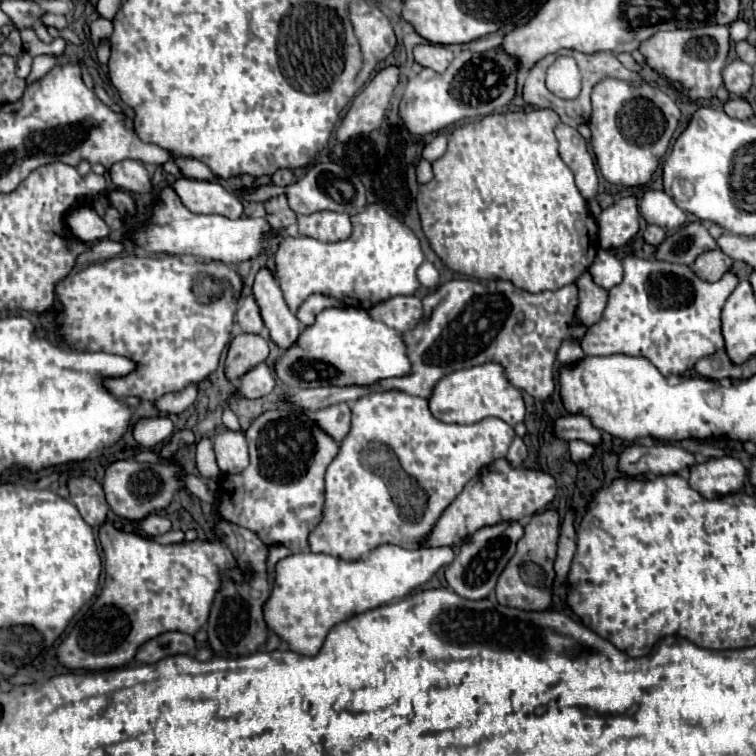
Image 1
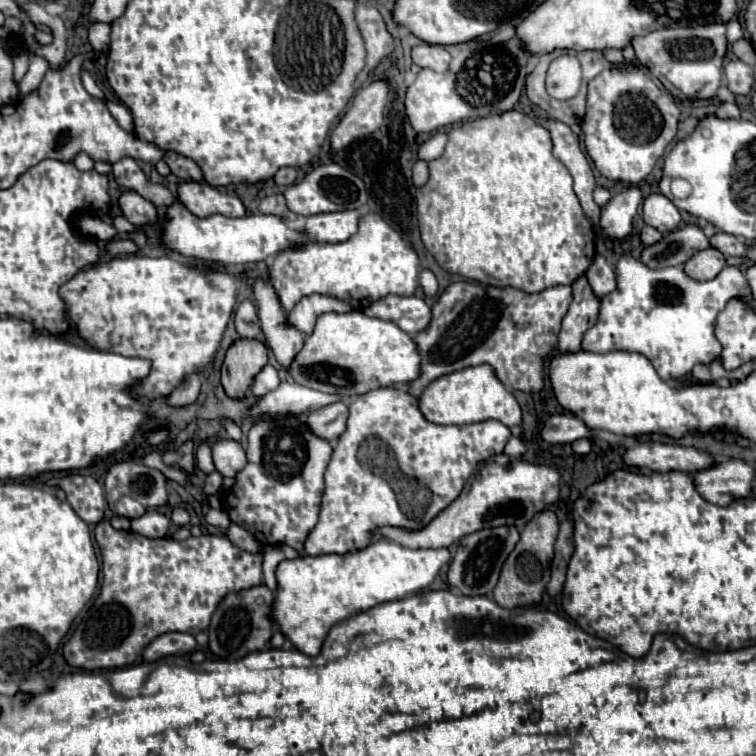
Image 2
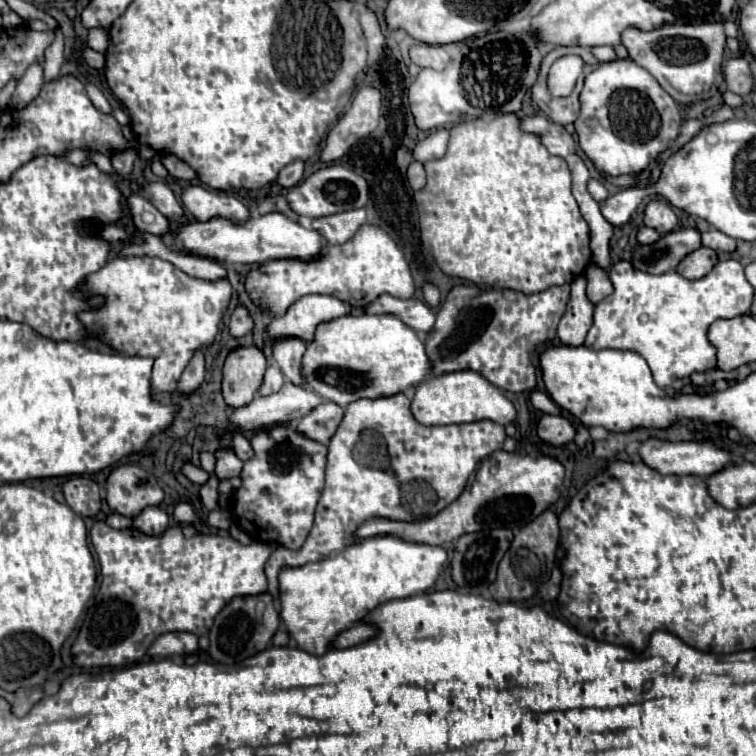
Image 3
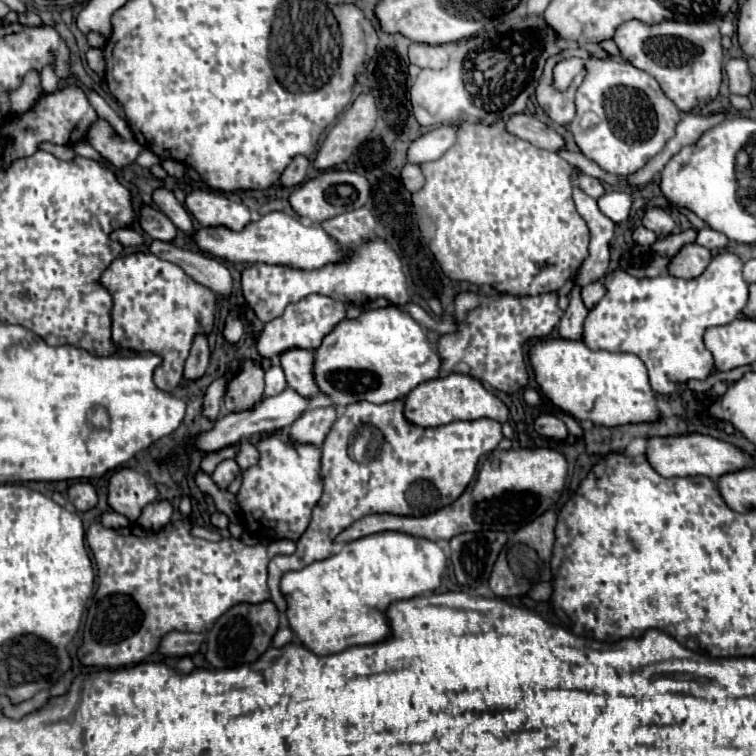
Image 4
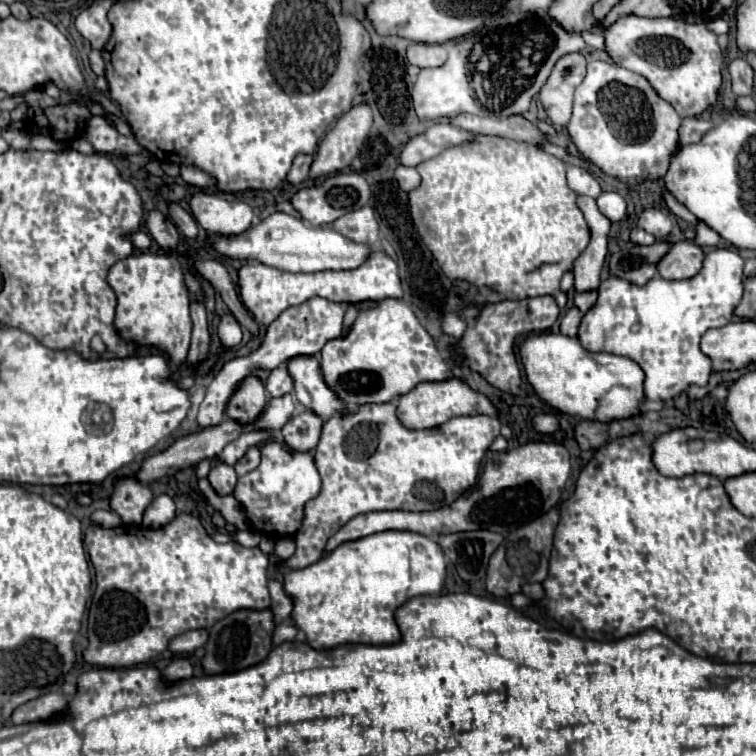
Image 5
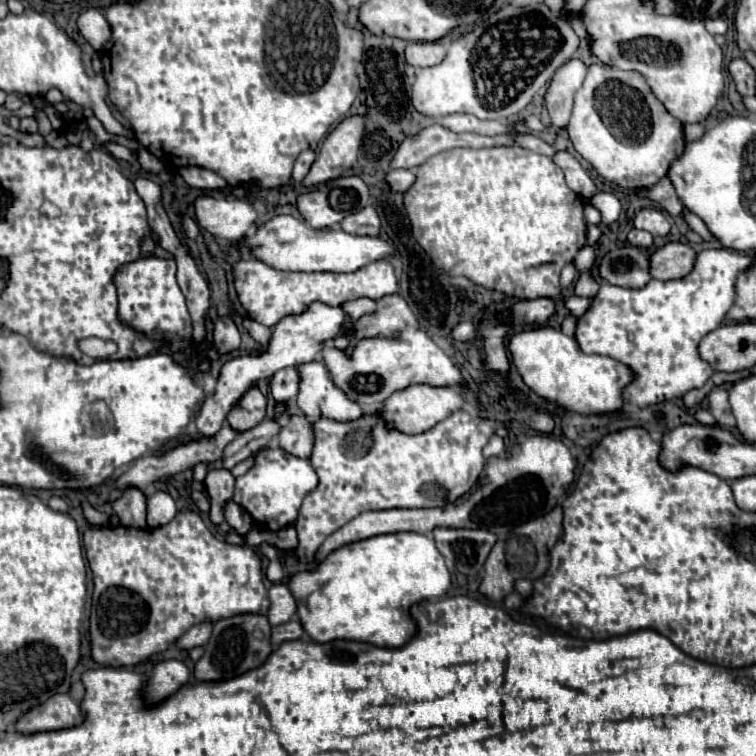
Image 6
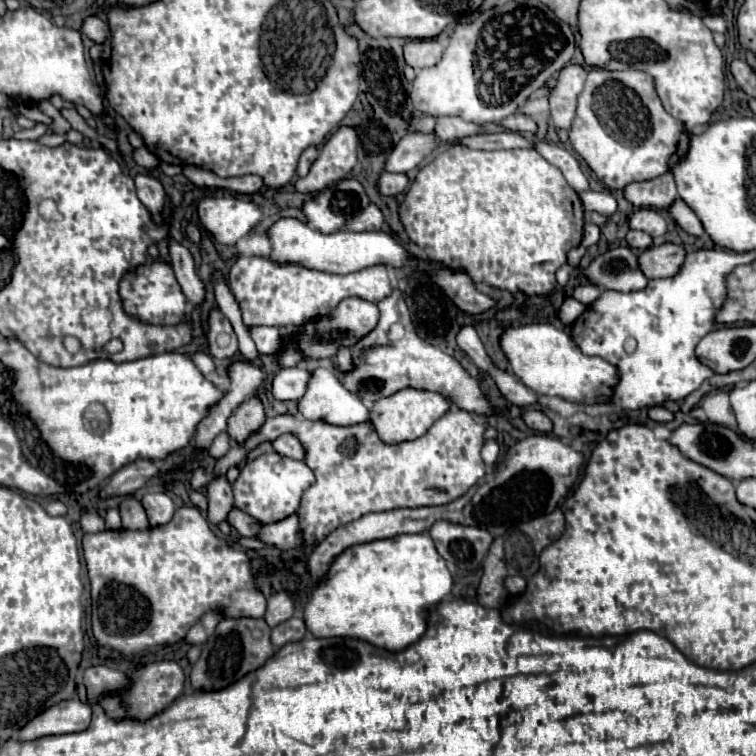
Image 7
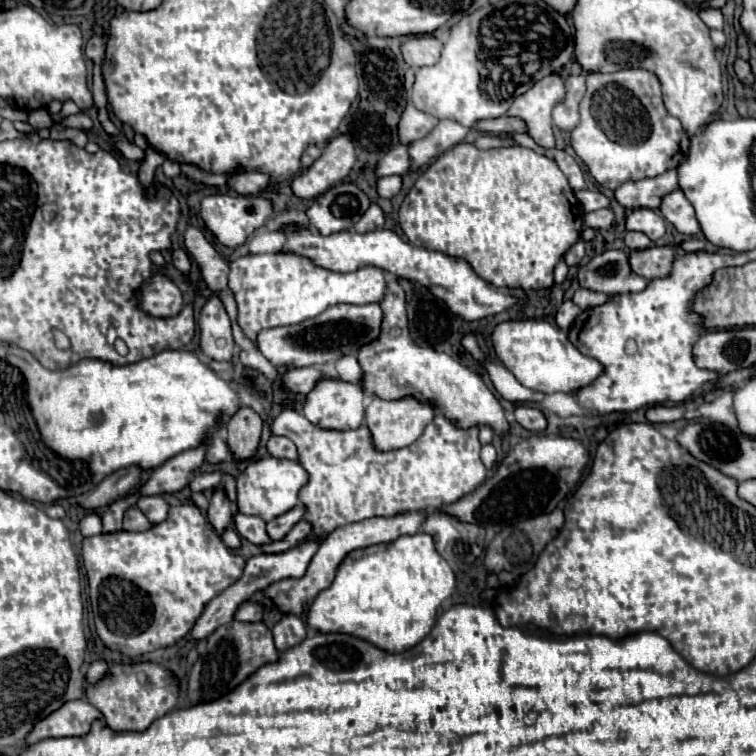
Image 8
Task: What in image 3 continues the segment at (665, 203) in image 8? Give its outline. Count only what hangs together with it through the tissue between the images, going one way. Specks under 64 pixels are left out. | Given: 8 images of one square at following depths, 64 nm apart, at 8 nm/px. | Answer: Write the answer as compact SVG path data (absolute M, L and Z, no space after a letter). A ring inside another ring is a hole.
M710 228L708 232L702 232L702 246L712 248L712 250L722 250L722 252L732 252L736 248L736 240L726 236L720 230Z

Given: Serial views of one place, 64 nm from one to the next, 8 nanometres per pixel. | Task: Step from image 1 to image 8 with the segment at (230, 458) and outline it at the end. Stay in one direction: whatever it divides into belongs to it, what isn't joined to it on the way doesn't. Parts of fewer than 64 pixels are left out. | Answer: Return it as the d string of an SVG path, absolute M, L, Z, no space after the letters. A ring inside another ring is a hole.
M216 488L214 494L212 494L212 498L210 498L208 522L214 526L216 534L222 534L228 526L232 526L232 510L230 510L230 502L226 500L222 488Z

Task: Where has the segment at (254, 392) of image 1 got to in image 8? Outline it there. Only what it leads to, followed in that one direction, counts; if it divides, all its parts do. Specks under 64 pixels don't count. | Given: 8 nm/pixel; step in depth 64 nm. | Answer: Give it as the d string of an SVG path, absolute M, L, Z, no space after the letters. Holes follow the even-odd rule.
M290 368L288 374L282 378L284 392L288 394L308 394L316 388L316 384L328 376L318 368Z

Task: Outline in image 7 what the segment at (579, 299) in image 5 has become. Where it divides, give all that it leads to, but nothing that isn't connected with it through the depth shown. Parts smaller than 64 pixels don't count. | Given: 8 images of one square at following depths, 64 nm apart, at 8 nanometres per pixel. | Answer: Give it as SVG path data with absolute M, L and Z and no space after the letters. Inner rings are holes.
M566 298L564 304L560 306L560 314L558 314L558 316L560 316L560 322L562 322L564 326L570 326L584 310L586 310L584 304L576 302L574 298Z

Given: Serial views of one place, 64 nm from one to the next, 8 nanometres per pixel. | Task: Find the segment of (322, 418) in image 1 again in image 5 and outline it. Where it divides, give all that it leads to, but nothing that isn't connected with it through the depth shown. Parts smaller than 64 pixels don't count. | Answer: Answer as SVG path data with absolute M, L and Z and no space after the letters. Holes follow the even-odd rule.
M302 412L292 416L282 428L284 444L296 452L312 452L320 438L322 420L312 412Z

